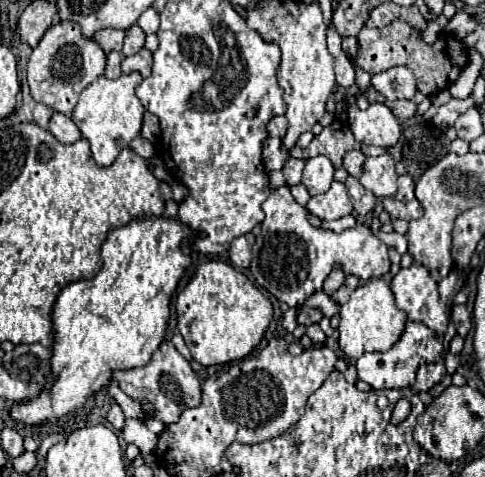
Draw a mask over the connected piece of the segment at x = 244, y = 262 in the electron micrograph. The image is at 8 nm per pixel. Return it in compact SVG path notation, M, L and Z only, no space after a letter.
M241 235L231 243L229 259L235 267L239 267L239 269L249 267L249 263L251 263L251 245L253 245L253 235Z

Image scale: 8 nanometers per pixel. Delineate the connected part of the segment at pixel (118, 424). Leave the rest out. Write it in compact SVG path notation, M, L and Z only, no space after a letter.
M113 405L113 407L109 409L107 419L109 419L109 423L111 423L111 425L113 425L117 431L121 431L121 429L123 429L125 415L123 415L123 411L121 411L121 407L119 407L119 405Z

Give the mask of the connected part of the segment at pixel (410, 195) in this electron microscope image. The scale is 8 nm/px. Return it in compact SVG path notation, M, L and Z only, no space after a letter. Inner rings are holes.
M401 175L397 179L398 191L395 197L399 201L411 201L415 199L415 182L411 175Z

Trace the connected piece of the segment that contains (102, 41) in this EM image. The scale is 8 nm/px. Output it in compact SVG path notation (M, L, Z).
M105 29L103 33L97 33L97 35L95 35L95 41L101 45L101 49L103 49L105 53L109 53L109 51L121 51L121 47L123 47L123 37L125 37L125 31Z

